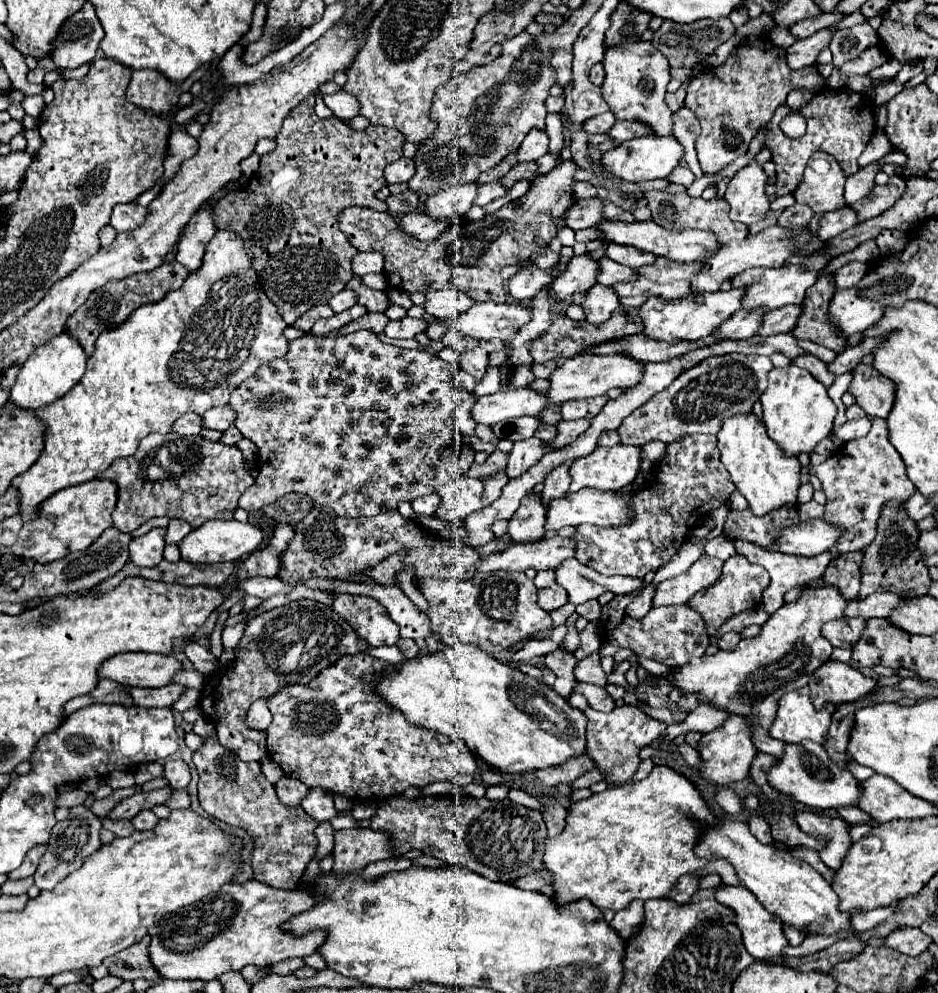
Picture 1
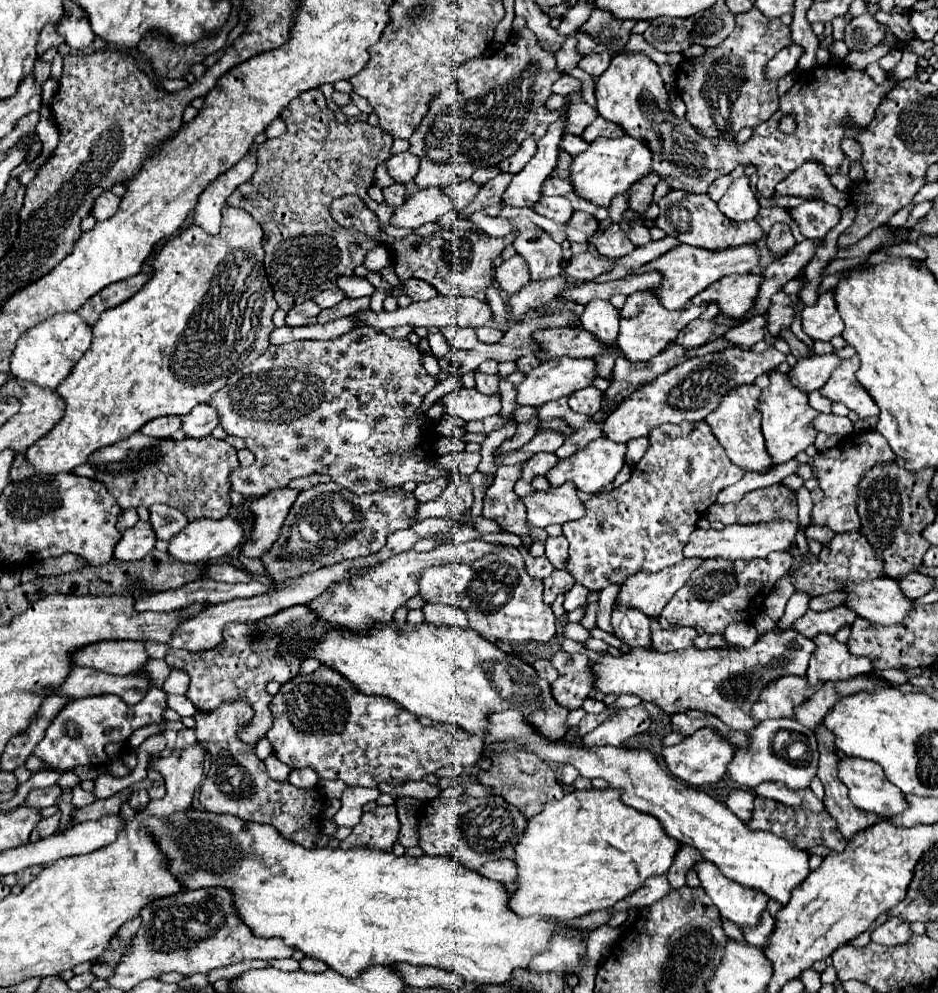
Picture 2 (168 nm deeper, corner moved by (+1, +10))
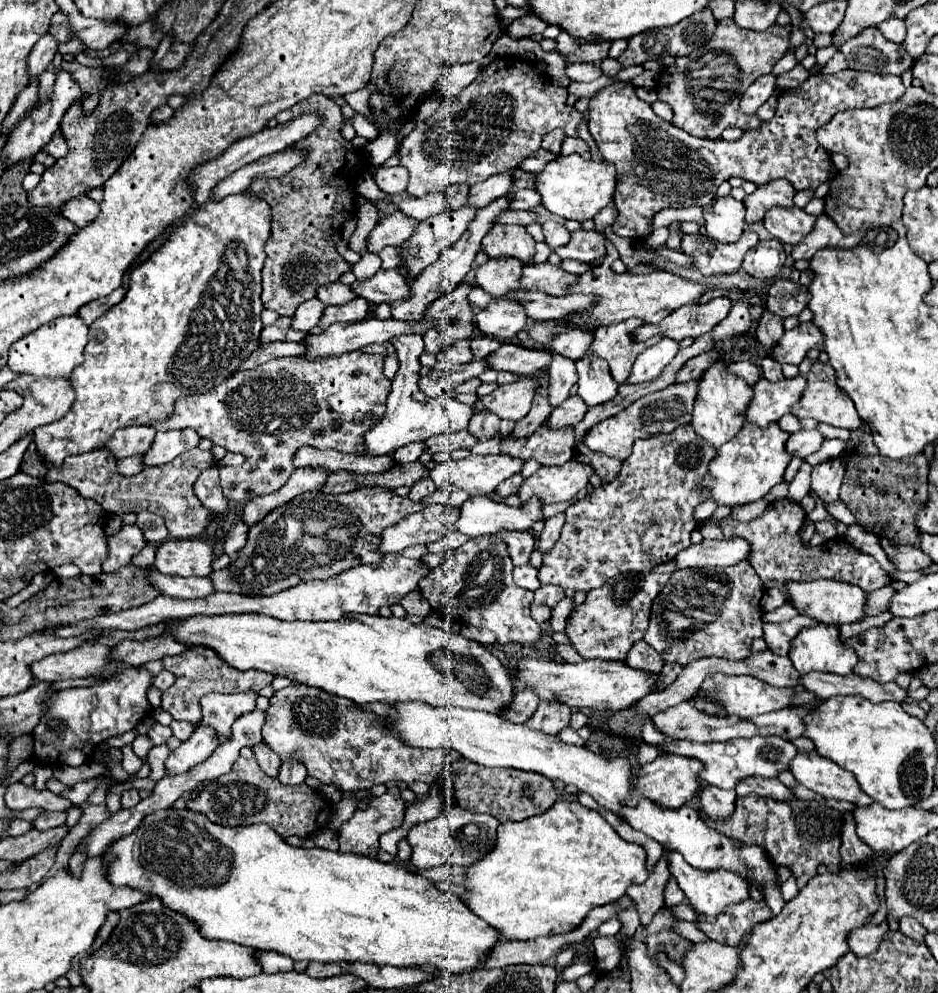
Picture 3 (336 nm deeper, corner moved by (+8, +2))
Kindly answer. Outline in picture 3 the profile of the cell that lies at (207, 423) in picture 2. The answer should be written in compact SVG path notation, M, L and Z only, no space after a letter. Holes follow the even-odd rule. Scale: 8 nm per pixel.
M179 429L179 431L159 431L155 435L155 441L147 453L143 453L141 461L145 467L165 465L171 459L179 457L181 453L193 449L199 445L199 435L193 429Z

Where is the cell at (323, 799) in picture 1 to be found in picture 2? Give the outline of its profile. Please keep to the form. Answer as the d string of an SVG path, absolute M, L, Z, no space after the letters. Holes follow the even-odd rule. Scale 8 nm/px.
M292 769L288 781L294 785L294 787L302 787L302 789L310 789L310 787L316 787L318 783L318 775L314 769Z

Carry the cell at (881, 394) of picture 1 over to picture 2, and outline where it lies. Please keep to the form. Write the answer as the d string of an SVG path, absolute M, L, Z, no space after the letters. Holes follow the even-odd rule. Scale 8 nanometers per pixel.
M858 357L842 361L842 365L832 373L830 381L820 391L832 401L842 401L860 417L878 417L878 405L874 403L874 399L870 399L870 395L866 395L866 389L854 379L858 367Z

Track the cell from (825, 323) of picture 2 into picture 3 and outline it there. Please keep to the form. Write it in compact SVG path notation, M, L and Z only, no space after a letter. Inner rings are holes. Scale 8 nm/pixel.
M813 323L797 325L791 331L785 331L783 337L775 343L775 351L769 351L769 357L777 363L799 365L811 347L823 345L823 335Z

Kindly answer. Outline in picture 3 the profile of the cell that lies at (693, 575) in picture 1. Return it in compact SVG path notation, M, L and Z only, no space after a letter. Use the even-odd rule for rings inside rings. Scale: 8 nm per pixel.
M629 571L609 579L603 587L587 591L587 599L579 605L565 623L565 635L569 637L571 645L583 659L611 659L611 661L625 661L627 651L643 639L651 603L655 595L663 589L669 575L651 571L651 573L637 573Z

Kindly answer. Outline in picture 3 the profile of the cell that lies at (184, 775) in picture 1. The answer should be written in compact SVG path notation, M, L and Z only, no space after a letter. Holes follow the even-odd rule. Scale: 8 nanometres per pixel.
M171 721L171 729L173 729L173 735L179 739L179 741L187 741L189 735L193 733L195 725L187 723L187 721Z

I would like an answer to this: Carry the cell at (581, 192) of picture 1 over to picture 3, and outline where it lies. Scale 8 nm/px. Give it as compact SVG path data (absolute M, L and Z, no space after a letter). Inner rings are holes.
M521 189L511 193L511 207L521 211L533 211L539 205L539 193L535 189Z

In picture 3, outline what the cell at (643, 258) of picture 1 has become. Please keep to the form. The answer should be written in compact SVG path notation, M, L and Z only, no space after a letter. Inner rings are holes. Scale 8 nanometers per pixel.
M573 231L571 241L555 249L555 253L561 259L575 259L575 261L591 263L595 259L605 257L605 237L595 231Z

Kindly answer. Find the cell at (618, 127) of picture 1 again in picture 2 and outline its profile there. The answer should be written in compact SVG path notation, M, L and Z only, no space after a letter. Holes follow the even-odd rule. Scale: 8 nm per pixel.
M598 117L590 127L586 127L586 131L582 133L582 139L594 141L598 137L620 137L620 135L624 135L622 127L618 127L616 123L610 123L610 121L602 119L602 117Z

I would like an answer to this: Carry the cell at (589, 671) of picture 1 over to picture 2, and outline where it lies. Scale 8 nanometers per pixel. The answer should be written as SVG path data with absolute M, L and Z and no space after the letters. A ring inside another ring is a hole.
M568 622L564 628L563 636L565 638L574 639L575 641L586 641L589 639L590 633L587 629L582 627L580 623L570 623Z

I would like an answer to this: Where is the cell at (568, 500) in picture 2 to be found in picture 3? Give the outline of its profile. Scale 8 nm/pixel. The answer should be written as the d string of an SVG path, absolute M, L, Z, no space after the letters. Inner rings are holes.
M471 497L455 509L459 511L455 531L461 531L467 537L497 531L529 531L533 523L543 517L541 503L533 497L519 507L495 503L489 497Z

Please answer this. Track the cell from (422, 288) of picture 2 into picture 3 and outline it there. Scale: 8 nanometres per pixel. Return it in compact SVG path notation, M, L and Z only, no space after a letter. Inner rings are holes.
M379 269L371 279L355 281L351 289L369 303L393 303L409 295L409 285L399 269Z

